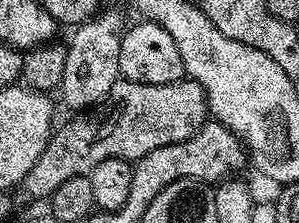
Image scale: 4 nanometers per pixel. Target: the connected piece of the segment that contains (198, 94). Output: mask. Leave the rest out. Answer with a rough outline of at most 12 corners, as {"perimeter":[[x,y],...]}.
{"perimeter":[[119,80],[99,118],[50,137],[19,187],[47,200],[85,175],[85,140],[117,118],[125,159],[193,137],[210,117],[198,82]]}

